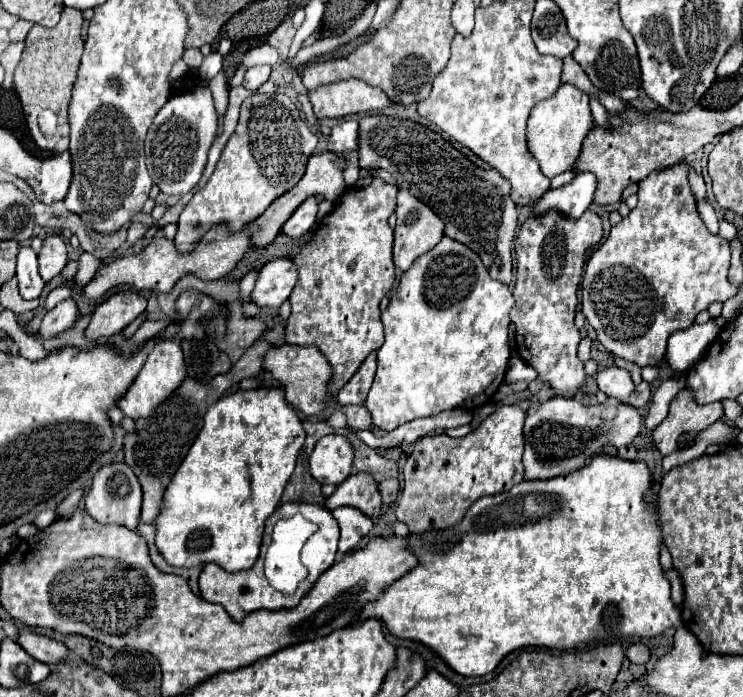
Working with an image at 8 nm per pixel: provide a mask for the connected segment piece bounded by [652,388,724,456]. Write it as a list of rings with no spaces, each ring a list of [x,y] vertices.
[[[684,388],[672,400],[668,418],[658,428],[654,428],[652,432],[654,446],[662,452],[662,456],[690,448],[696,436],[710,424],[718,422],[722,416],[724,416],[722,402],[696,404],[694,392]]]

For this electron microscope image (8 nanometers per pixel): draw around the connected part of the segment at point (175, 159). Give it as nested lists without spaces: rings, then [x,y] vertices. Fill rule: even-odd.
[[[198,84],[190,92],[172,96],[156,114],[146,136],[146,164],[154,184],[168,196],[182,196],[194,190],[206,166],[208,150],[216,138],[218,114],[208,84]]]

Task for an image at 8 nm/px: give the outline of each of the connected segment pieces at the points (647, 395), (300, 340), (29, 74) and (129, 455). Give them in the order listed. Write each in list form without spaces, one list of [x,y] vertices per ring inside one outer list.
[[[642,380],[642,382],[636,386],[634,394],[632,394],[628,400],[624,400],[624,402],[626,402],[626,404],[632,404],[632,406],[636,406],[636,408],[642,408],[642,406],[646,406],[646,404],[648,404],[648,400],[650,400],[650,398],[652,398],[650,384]]]
[[[374,178],[372,184],[370,184],[368,188],[352,188],[350,192],[346,192],[346,194],[336,202],[334,212],[332,212],[330,216],[326,216],[324,222],[320,222],[320,228],[318,228],[318,232],[314,234],[314,238],[312,238],[312,240],[302,248],[302,252],[296,254],[296,258],[294,258],[294,262],[296,262],[296,266],[298,266],[298,282],[296,282],[296,286],[294,286],[292,294],[290,294],[292,314],[290,314],[288,326],[286,326],[286,342],[288,342],[288,344],[298,344],[298,346],[316,346],[316,348],[326,356],[326,360],[330,362],[330,366],[332,366],[332,370],[334,370],[332,382],[330,382],[330,392],[332,392],[332,394],[336,394],[336,392],[352,378],[352,374],[358,370],[358,366],[364,362],[364,358],[366,358],[372,350],[378,350],[378,348],[382,346],[382,342],[384,342],[384,330],[382,330],[378,306],[380,306],[380,300],[384,298],[384,294],[386,294],[386,292],[392,288],[392,284],[394,284],[394,262],[392,262],[392,236],[394,236],[394,234],[392,234],[392,228],[390,228],[390,224],[388,224],[388,218],[390,218],[390,214],[392,214],[394,208],[396,208],[396,190],[398,190],[396,186],[390,186],[390,184],[386,184],[384,180],[380,180],[380,178]]]
[[[64,8],[60,22],[54,28],[32,26],[26,36],[26,46],[22,52],[22,60],[14,72],[14,88],[22,102],[24,118],[28,130],[42,150],[64,152],[68,150],[68,102],[72,84],[76,80],[76,70],[82,56],[82,12],[76,8]]]
[[[258,340],[254,346],[244,352],[244,356],[232,366],[232,370],[224,376],[216,376],[214,384],[198,384],[192,378],[186,378],[180,388],[174,392],[170,400],[166,400],[152,418],[148,420],[136,420],[136,432],[126,434],[126,444],[124,444],[124,462],[134,470],[142,484],[144,492],[144,504],[142,504],[142,522],[154,524],[156,516],[160,514],[164,492],[176,474],[178,466],[182,464],[184,456],[188,454],[194,438],[198,436],[202,428],[202,416],[206,414],[208,406],[216,402],[228,388],[232,388],[238,378],[250,378],[250,376],[262,376],[264,374],[264,356],[266,352],[274,348],[272,342],[268,340]]]

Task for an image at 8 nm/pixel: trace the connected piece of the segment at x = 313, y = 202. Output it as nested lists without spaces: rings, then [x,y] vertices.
[[[310,196],[308,200],[304,200],[288,218],[288,222],[282,226],[284,234],[298,238],[302,236],[306,230],[310,230],[316,224],[316,212],[318,212],[318,198]]]

